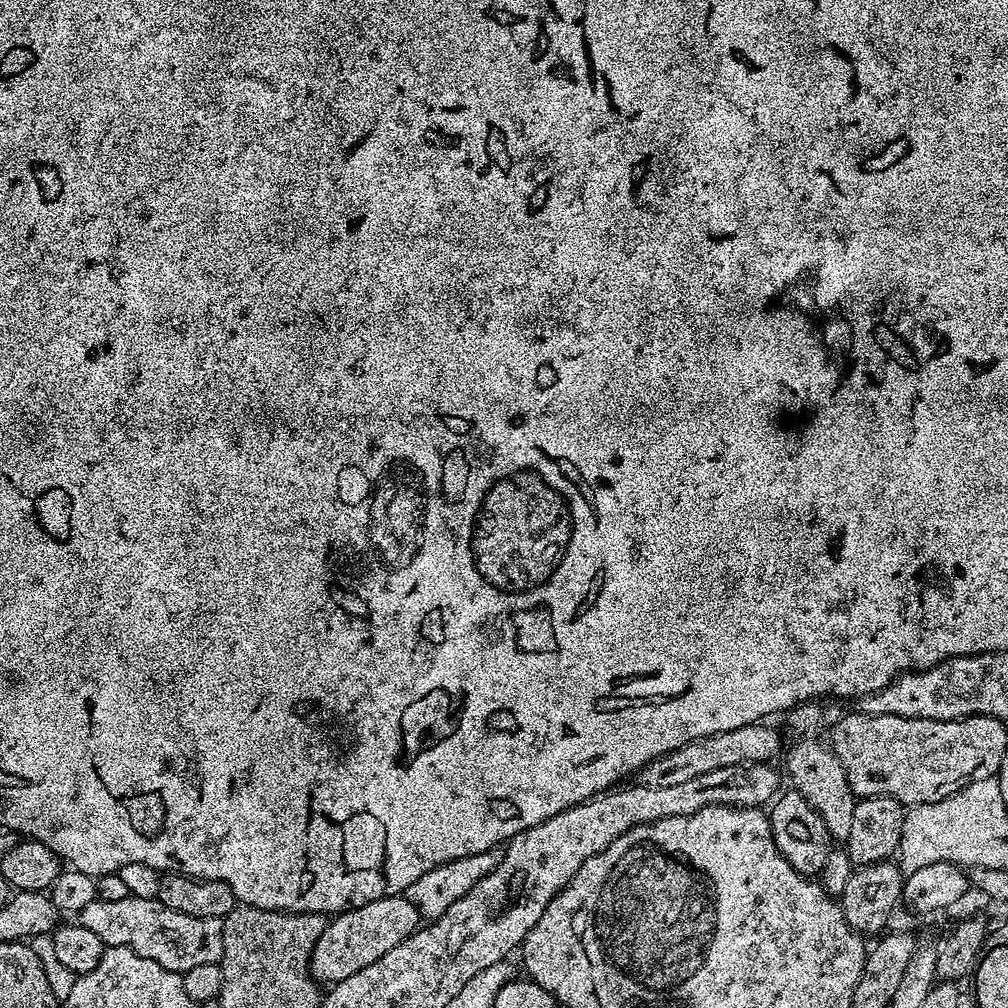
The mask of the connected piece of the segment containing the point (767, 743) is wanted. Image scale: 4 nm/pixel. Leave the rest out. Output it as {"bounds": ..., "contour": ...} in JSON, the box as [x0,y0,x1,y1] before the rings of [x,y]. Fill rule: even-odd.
{"bounds":[638,722,780,786],"contour":[[[761,722],[750,726],[738,726],[738,730],[726,730],[722,734],[714,734],[706,738],[698,738],[686,746],[678,746],[678,750],[670,750],[670,754],[652,760],[638,773],[639,783],[646,786],[675,786],[690,778],[698,778],[698,774],[710,774],[710,770],[722,770],[722,766],[738,766],[739,764],[763,764],[771,761],[772,756],[780,752],[780,732],[771,728],[771,723]]]}

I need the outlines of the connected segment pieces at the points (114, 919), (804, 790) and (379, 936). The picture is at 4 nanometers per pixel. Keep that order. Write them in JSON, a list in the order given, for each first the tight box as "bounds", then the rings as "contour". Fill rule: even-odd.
[{"bounds":[78,895,226,973],"contour":[[[131,895],[108,901],[98,898],[78,914],[79,923],[94,930],[108,948],[133,948],[143,956],[166,966],[166,970],[186,973],[205,962],[220,964],[224,958],[226,924],[218,916],[195,916],[171,908],[163,899]]]},{"bounds":[786,702,857,841],"contour":[[[816,702],[800,704],[797,708],[793,708],[787,713],[786,720],[792,727],[792,732],[796,735],[796,741],[792,744],[792,749],[788,752],[788,768],[792,771],[791,787],[802,794],[802,798],[806,798],[806,802],[810,802],[810,806],[822,818],[822,822],[826,822],[826,830],[832,835],[833,841],[847,841],[850,834],[850,828],[854,826],[854,806],[857,797],[852,793],[850,782],[846,778],[846,770],[842,766],[842,762],[837,758],[836,753],[832,751],[829,741],[826,739],[826,724],[824,728],[824,712],[820,709],[821,705]]]},{"bounds":[311,894,422,985],"contour":[[[404,894],[378,898],[378,902],[339,913],[325,925],[322,938],[315,944],[311,966],[313,975],[317,981],[328,980],[327,983],[333,985],[350,978],[350,974],[358,974],[358,970],[366,970],[370,962],[378,962],[382,954],[390,954],[398,942],[415,934],[421,927],[420,919],[422,913],[417,904]]]}]

